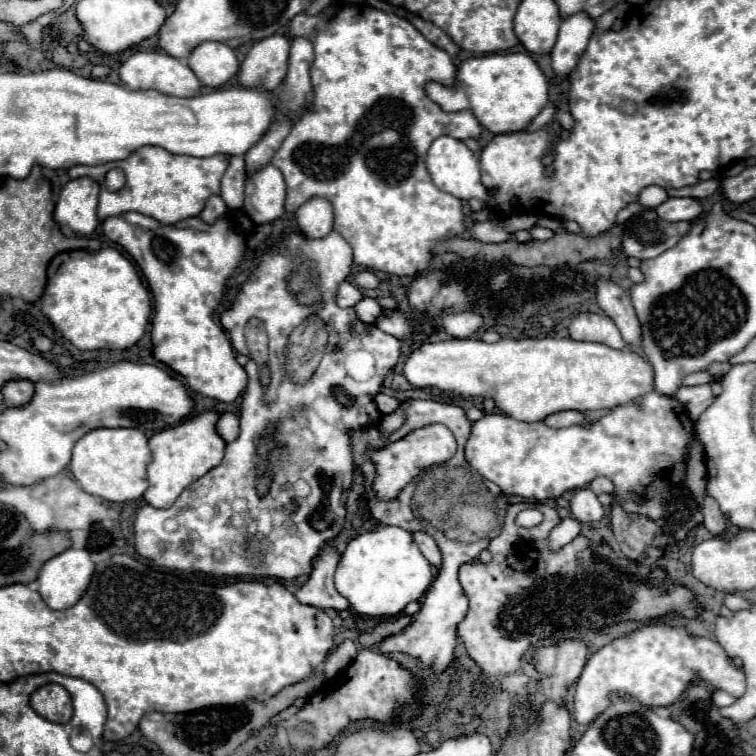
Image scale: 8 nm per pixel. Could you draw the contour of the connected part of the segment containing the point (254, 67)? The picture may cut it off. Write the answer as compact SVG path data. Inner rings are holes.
M284 35L266 37L250 49L242 61L238 81L240 85L264 85L264 89L278 89L288 69L290 39Z

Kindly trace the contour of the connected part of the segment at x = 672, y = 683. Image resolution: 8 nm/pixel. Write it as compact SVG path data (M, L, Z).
M650 623L622 639L614 639L596 653L596 665L586 665L574 693L574 719L580 725L592 723L612 703L610 693L632 697L648 707L670 705L678 701L686 685L694 679L704 679L714 689L724 689L734 697L742 697L746 691L742 669L734 667L732 659L716 641L692 637L684 627Z

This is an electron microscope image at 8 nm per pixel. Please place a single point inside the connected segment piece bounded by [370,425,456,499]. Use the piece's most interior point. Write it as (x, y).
(396, 465)

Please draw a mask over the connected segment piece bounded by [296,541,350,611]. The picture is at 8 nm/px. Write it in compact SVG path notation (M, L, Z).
M328 541L316 555L308 581L296 591L300 603L314 605L318 609L336 609L336 611L350 607L348 599L342 597L334 587L334 569L338 565L338 559L340 553L332 547L332 541Z

